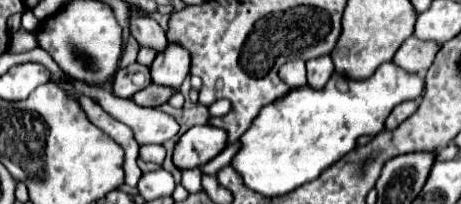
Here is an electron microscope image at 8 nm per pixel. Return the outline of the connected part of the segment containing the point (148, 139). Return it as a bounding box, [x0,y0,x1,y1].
[69,79,179,145]

